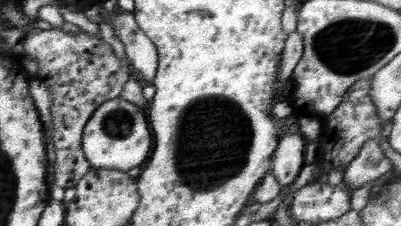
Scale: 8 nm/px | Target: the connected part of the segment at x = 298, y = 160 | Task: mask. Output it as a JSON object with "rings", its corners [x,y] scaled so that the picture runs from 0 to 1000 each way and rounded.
{"rings":[[[736,571],[706,588],[698,650],[681,704],[678,774],[708,832],[726,832],[761,735],[761,646],[756,606]]]}

